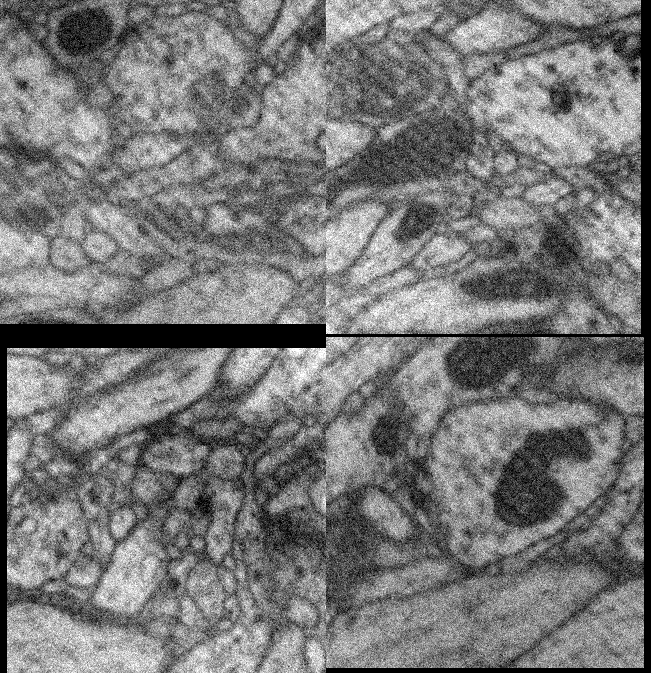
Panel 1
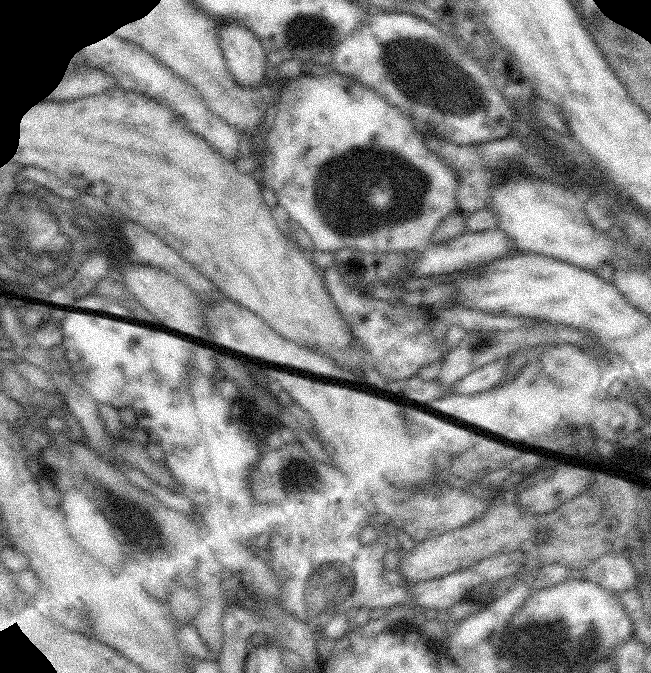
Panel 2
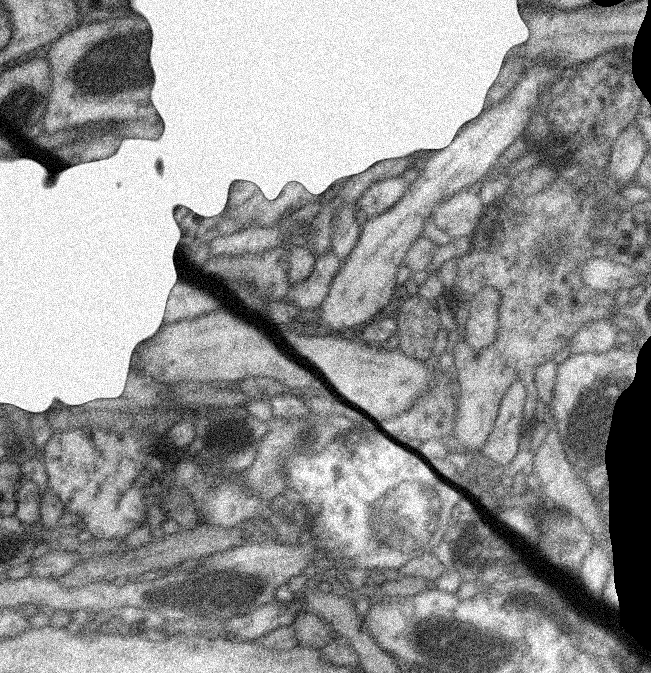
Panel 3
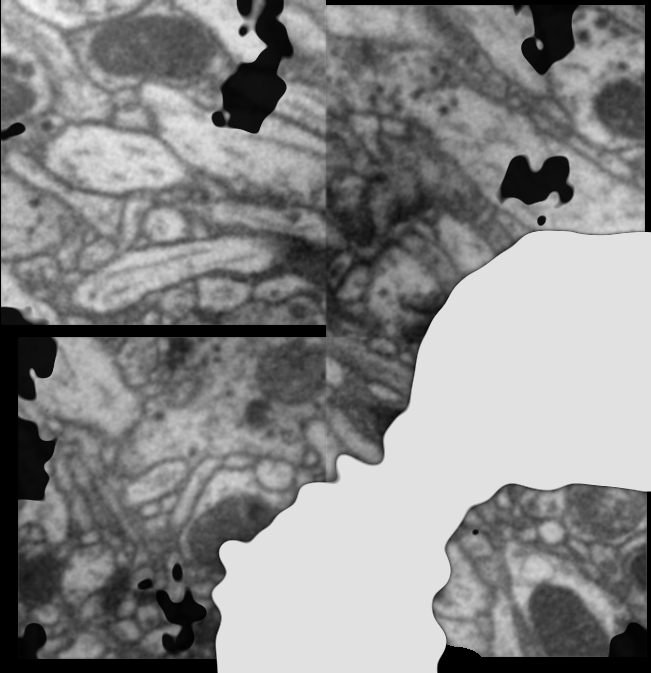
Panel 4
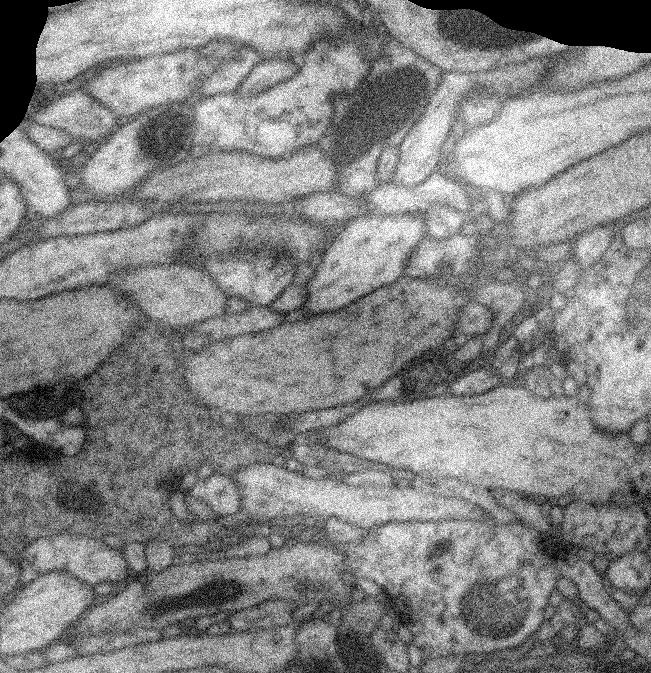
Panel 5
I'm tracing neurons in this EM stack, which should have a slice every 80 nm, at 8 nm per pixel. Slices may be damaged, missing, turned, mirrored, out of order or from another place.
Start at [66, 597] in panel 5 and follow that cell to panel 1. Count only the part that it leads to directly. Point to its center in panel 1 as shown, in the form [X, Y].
[338, 242]

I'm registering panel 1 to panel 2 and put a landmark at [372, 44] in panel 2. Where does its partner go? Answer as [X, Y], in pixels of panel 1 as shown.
[436, 381]

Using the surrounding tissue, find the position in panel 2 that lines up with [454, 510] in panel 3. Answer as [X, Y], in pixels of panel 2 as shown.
[349, 612]

